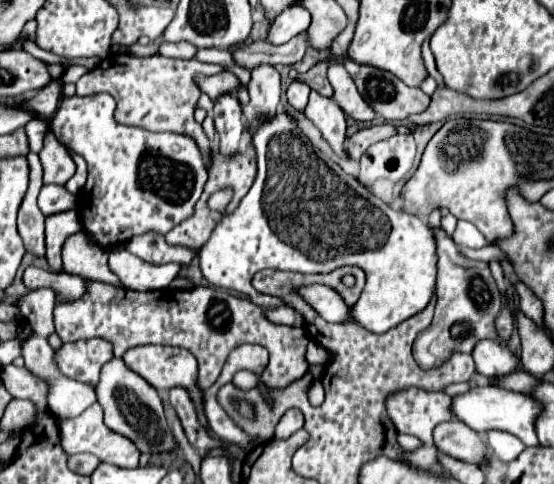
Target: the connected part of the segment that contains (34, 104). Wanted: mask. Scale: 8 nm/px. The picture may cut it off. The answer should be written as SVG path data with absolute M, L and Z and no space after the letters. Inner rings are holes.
M53 79L53 81L51 81L47 87L43 87L33 99L23 101L23 103L21 103L21 109L23 109L23 107L31 107L31 109L35 109L39 115L49 117L49 115L53 115L55 109L57 109L59 93L61 93L61 81Z

